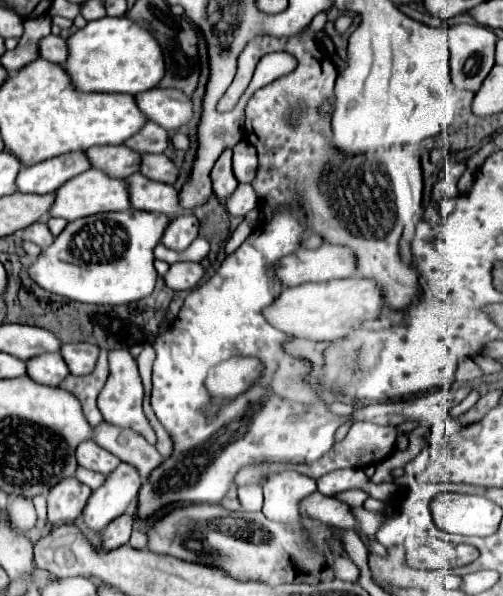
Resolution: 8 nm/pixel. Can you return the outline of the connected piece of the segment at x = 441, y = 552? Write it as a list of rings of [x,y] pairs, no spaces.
[[[408,538],[406,546],[406,562],[412,568],[446,568],[452,570],[456,566],[470,564],[478,558],[478,550],[470,544],[454,544],[444,542],[440,538]]]

